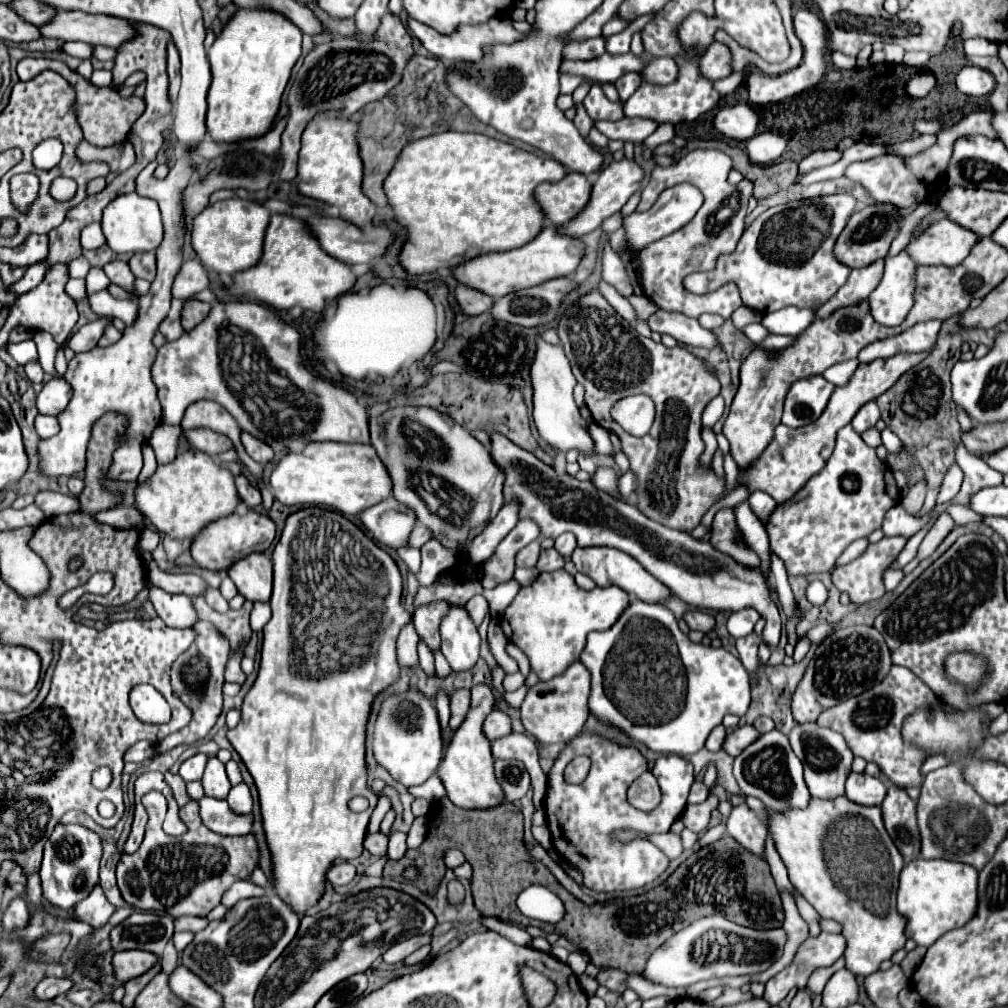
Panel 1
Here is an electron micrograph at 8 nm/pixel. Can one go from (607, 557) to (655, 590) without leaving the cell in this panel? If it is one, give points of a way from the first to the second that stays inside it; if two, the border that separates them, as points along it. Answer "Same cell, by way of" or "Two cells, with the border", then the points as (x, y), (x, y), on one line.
Same cell, by way of (629, 572)

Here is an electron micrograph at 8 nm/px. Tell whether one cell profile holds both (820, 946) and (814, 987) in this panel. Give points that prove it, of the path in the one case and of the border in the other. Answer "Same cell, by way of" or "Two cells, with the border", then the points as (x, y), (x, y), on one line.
Two cells, with the border (805, 989), (810, 976), (816, 970), (831, 966), (838, 958), (843, 957)

